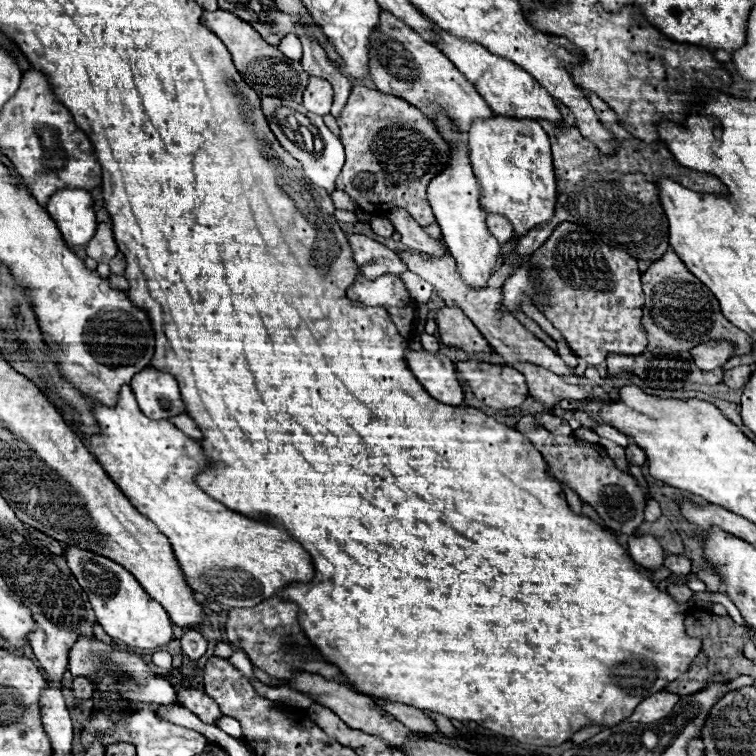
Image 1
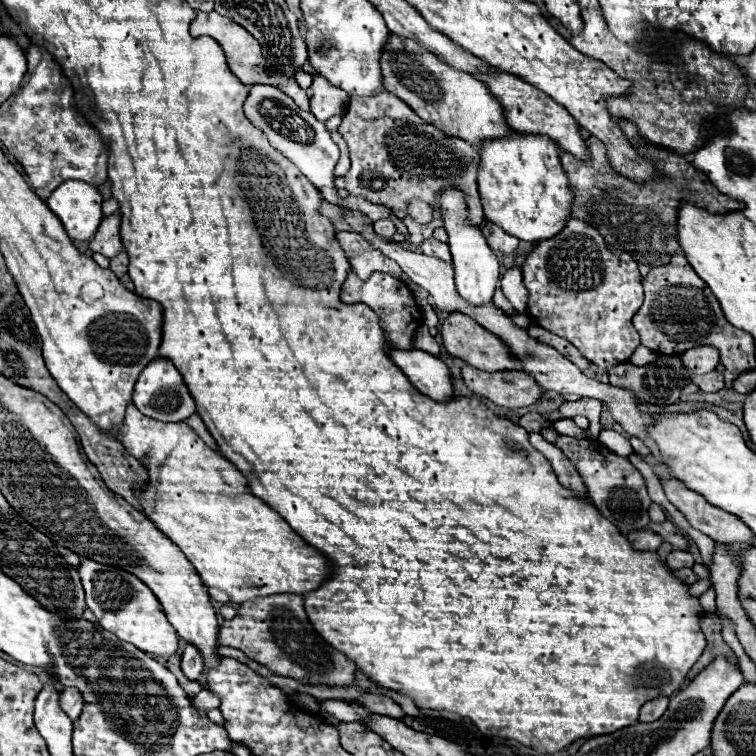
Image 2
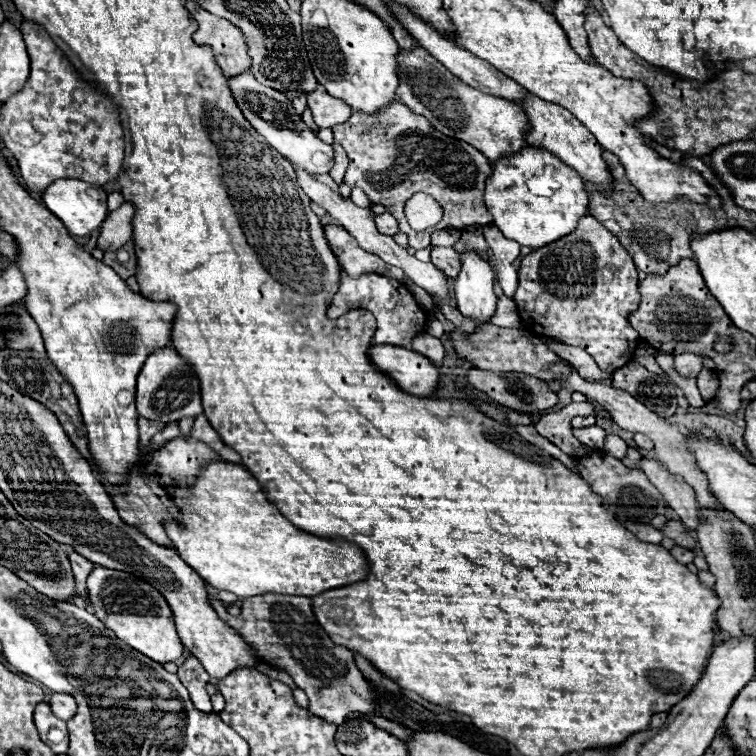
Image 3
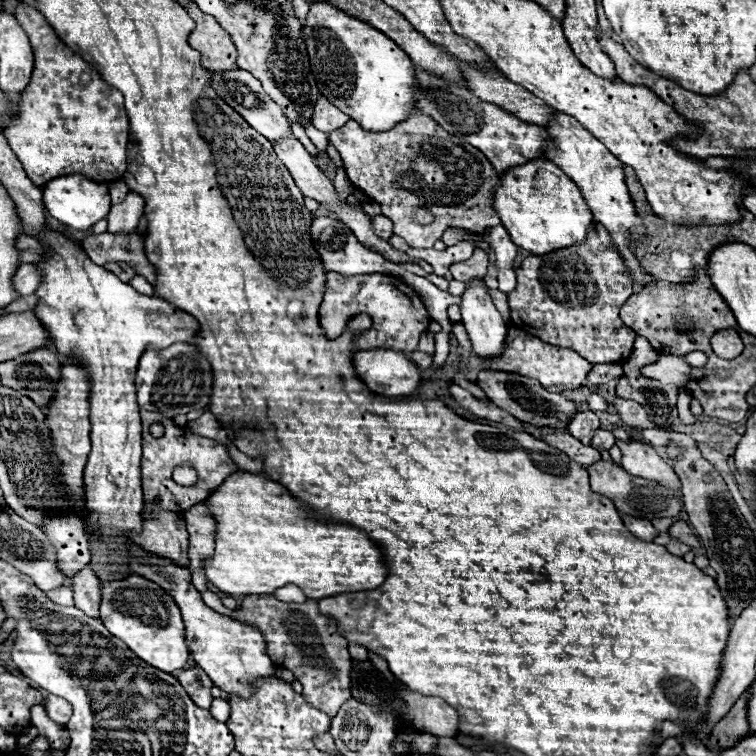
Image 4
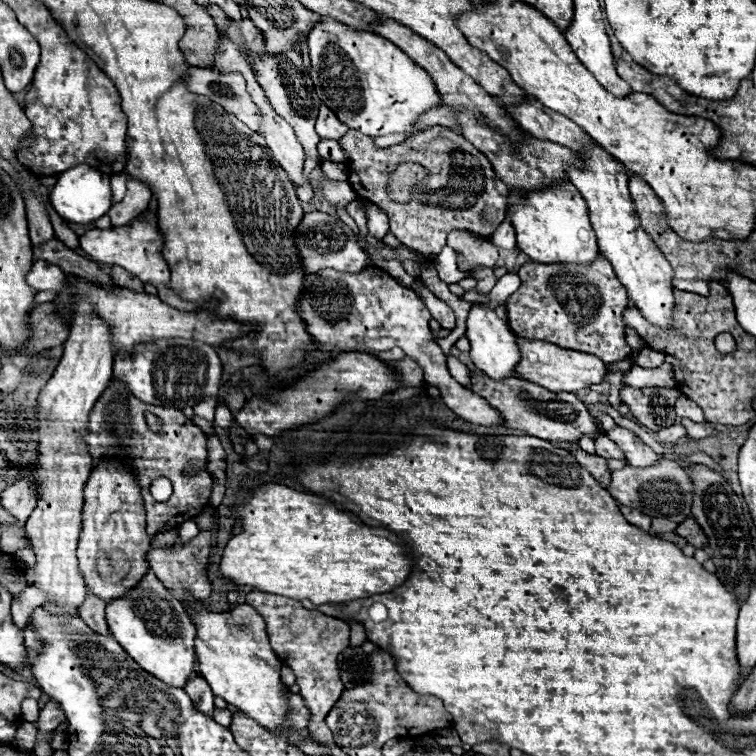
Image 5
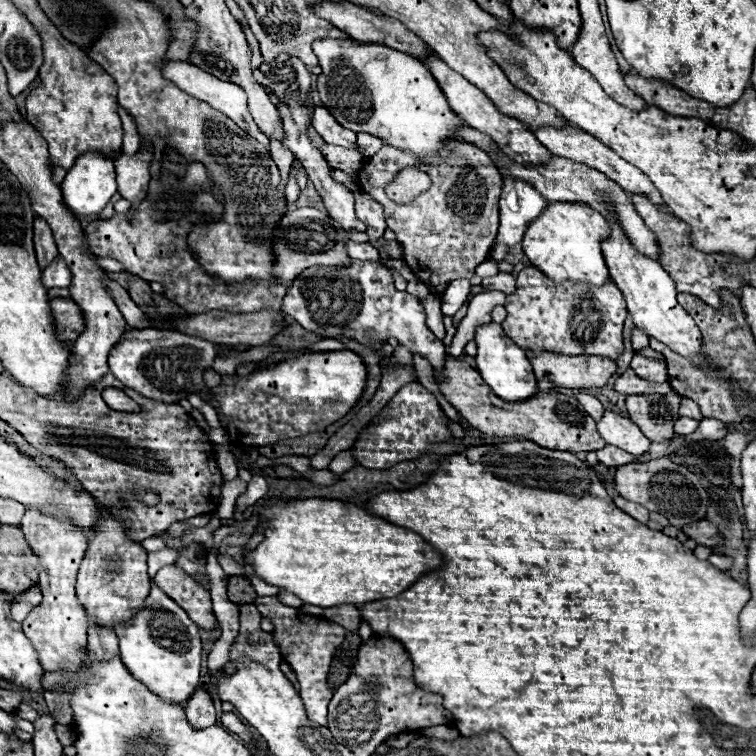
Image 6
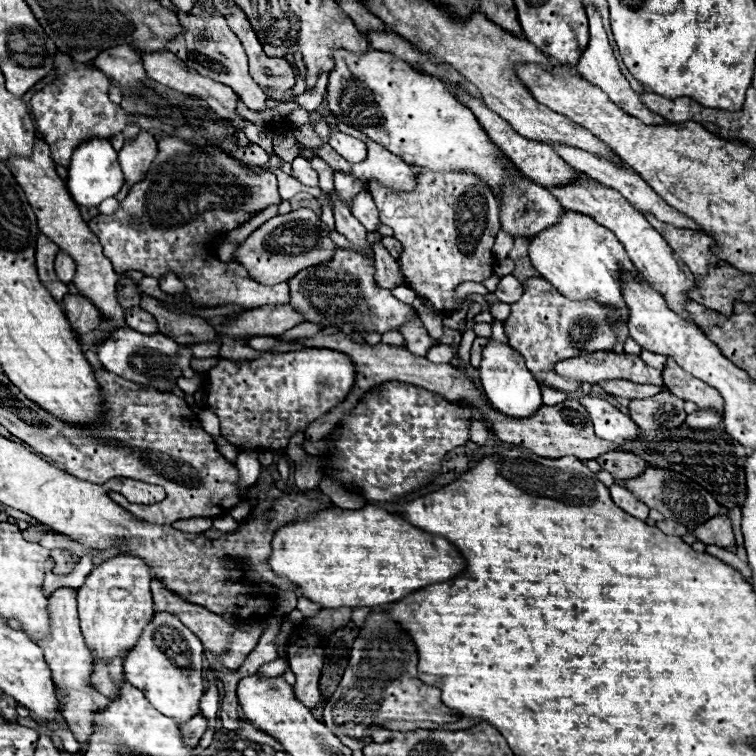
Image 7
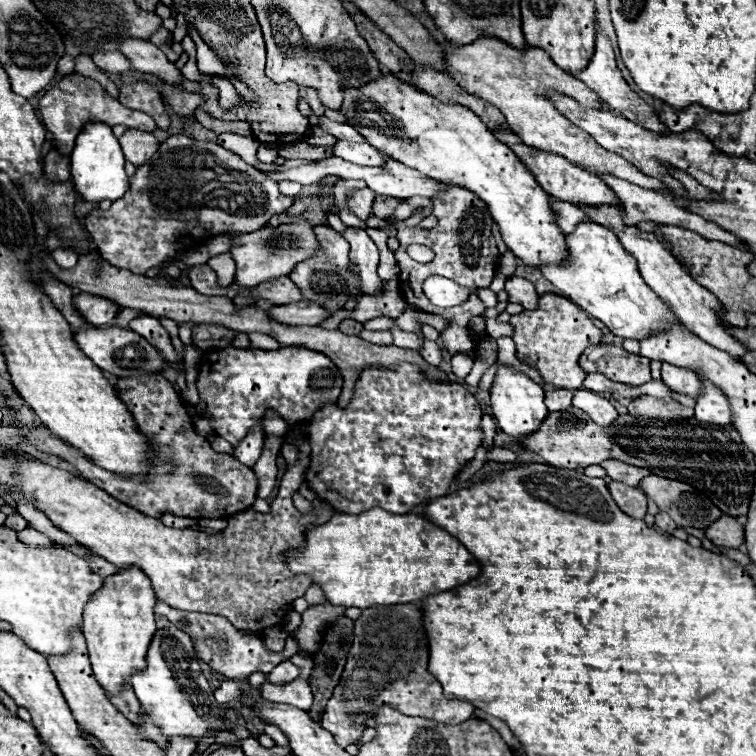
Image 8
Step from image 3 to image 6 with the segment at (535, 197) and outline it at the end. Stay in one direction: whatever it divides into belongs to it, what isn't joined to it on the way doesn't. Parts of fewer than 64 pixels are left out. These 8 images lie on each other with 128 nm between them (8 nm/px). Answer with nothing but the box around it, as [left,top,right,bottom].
[522,202,608,286]

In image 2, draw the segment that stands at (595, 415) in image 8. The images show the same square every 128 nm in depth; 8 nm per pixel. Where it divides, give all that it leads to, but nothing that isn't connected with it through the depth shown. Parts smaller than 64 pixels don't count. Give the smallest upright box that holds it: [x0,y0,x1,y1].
[660,478,754,544]

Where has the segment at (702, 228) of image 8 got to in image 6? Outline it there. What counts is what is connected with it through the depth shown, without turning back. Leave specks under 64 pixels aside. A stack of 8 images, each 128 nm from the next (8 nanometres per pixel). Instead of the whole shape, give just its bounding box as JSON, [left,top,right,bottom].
[534,126,668,212]

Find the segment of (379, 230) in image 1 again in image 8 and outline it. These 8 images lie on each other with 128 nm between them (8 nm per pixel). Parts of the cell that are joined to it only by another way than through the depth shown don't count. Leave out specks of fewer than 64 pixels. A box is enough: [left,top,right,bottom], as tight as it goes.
[320,188,406,328]

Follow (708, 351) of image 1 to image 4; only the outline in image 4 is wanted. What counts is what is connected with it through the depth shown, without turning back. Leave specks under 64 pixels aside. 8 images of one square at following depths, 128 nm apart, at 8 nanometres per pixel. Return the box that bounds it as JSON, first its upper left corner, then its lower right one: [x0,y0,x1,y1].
[640,354,692,386]

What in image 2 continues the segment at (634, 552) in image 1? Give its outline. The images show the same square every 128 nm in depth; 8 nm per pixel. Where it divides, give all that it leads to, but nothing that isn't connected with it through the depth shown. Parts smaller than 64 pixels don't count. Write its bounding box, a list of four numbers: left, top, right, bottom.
[628,530,662,550]

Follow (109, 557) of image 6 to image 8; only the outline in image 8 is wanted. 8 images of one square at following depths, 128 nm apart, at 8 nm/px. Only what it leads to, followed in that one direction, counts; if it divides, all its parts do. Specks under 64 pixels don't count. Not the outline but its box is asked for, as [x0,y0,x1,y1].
[82,568,156,696]

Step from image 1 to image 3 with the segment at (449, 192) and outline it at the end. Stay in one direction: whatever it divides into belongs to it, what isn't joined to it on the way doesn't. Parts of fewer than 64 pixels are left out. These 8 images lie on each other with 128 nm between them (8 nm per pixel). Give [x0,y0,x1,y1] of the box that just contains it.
[456,252,496,328]

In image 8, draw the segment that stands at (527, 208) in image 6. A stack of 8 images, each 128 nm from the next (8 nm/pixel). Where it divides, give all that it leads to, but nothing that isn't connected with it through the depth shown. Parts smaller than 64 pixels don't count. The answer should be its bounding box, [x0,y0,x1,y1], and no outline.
[550,198,590,234]

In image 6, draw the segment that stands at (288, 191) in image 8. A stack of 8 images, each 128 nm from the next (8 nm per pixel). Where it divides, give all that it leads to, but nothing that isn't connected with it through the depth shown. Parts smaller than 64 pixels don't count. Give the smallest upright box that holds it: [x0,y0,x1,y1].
[162,60,268,146]

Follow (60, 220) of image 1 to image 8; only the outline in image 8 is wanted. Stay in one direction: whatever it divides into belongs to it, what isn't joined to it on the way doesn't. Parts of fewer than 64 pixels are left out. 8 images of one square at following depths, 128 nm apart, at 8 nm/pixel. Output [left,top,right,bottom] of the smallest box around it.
[70,122,128,202]

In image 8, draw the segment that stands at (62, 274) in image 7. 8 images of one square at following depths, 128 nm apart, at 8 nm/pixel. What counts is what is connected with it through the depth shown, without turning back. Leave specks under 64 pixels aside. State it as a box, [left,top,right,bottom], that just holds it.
[52,246,78,268]

